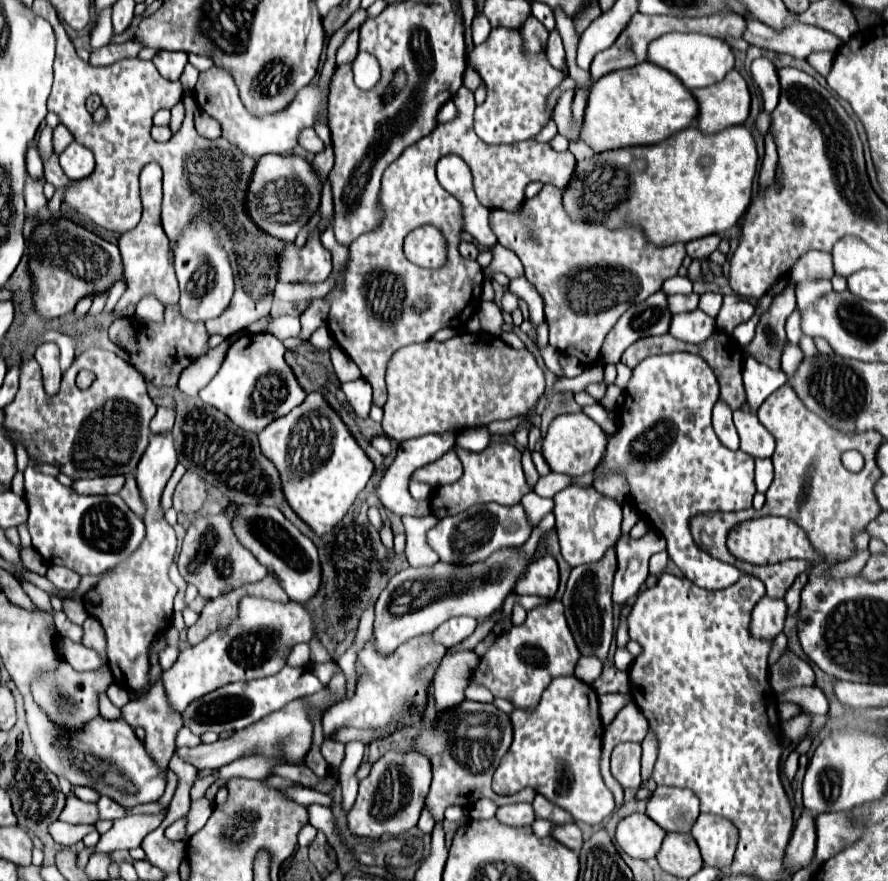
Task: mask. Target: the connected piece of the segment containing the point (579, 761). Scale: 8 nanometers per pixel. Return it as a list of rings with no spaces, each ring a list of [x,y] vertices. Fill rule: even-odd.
[[[556,677],[544,689],[536,709],[516,709],[510,717],[514,725],[514,741],[494,773],[492,787],[496,793],[512,795],[524,787],[532,787],[536,793],[544,795],[554,805],[572,813],[574,821],[584,821],[590,825],[598,825],[612,815],[614,797],[600,775],[600,749],[604,727],[602,721],[598,721],[598,695],[596,691],[592,691],[592,685],[586,685],[576,677]]]

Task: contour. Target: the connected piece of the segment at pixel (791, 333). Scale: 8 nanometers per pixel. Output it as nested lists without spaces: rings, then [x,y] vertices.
[[[794,311],[788,321],[786,321],[786,335],[792,343],[798,343],[800,337],[802,337],[802,331],[800,331],[800,313]]]

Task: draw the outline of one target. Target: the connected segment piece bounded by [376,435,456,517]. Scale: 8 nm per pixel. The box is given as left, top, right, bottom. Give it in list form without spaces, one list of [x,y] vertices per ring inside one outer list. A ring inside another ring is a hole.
[[[422,435],[422,437],[414,437],[414,439],[406,439],[398,445],[398,453],[394,457],[394,463],[390,465],[390,469],[384,473],[380,485],[376,487],[376,495],[380,499],[380,503],[390,509],[392,513],[404,517],[404,515],[410,515],[410,517],[424,517],[424,515],[430,515],[432,513],[432,507],[430,507],[430,499],[426,501],[416,501],[410,491],[408,491],[408,481],[412,477],[412,473],[420,467],[424,467],[426,463],[432,463],[436,459],[440,459],[448,449],[454,447],[454,441],[456,441],[456,435]]]

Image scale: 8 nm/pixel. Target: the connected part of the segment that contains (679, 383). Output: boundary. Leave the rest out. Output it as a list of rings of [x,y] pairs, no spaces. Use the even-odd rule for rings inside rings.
[[[670,353],[670,355],[656,355],[656,357],[644,359],[644,361],[632,371],[632,379],[630,379],[630,383],[628,383],[628,387],[626,387],[626,391],[624,391],[624,401],[622,401],[620,411],[618,411],[618,415],[620,415],[618,431],[610,437],[610,441],[608,441],[608,451],[606,451],[606,455],[604,455],[602,467],[600,467],[600,471],[596,473],[596,477],[598,477],[598,475],[604,475],[606,471],[616,471],[616,469],[620,469],[620,471],[626,473],[626,479],[628,479],[628,483],[630,483],[630,495],[632,495],[632,499],[634,499],[638,511],[640,511],[642,515],[646,515],[646,519],[652,523],[652,527],[658,529],[658,531],[664,535],[664,539],[668,541],[668,555],[670,559],[680,567],[680,571],[684,573],[684,577],[688,577],[692,583],[696,583],[698,587],[704,587],[704,589],[724,589],[724,587],[730,587],[730,585],[736,583],[736,579],[740,579],[740,575],[744,575],[744,573],[738,571],[736,567],[728,565],[728,563],[722,563],[722,561],[710,557],[708,553],[704,553],[704,551],[700,551],[700,549],[696,547],[696,543],[692,541],[692,535],[690,535],[690,527],[688,527],[690,517],[694,517],[694,515],[698,515],[698,513],[710,513],[710,511],[740,511],[740,509],[748,509],[748,507],[752,507],[752,497],[754,497],[754,493],[756,493],[756,485],[754,485],[754,459],[752,459],[750,455],[744,455],[740,449],[738,449],[738,451],[730,451],[728,447],[724,447],[724,445],[720,443],[720,439],[716,437],[714,429],[712,429],[712,421],[710,421],[710,419],[712,419],[712,407],[714,407],[714,403],[718,401],[718,397],[720,397],[718,381],[716,381],[712,369],[708,367],[708,363],[706,363],[702,357],[696,357],[696,355],[692,355],[692,353]]]

